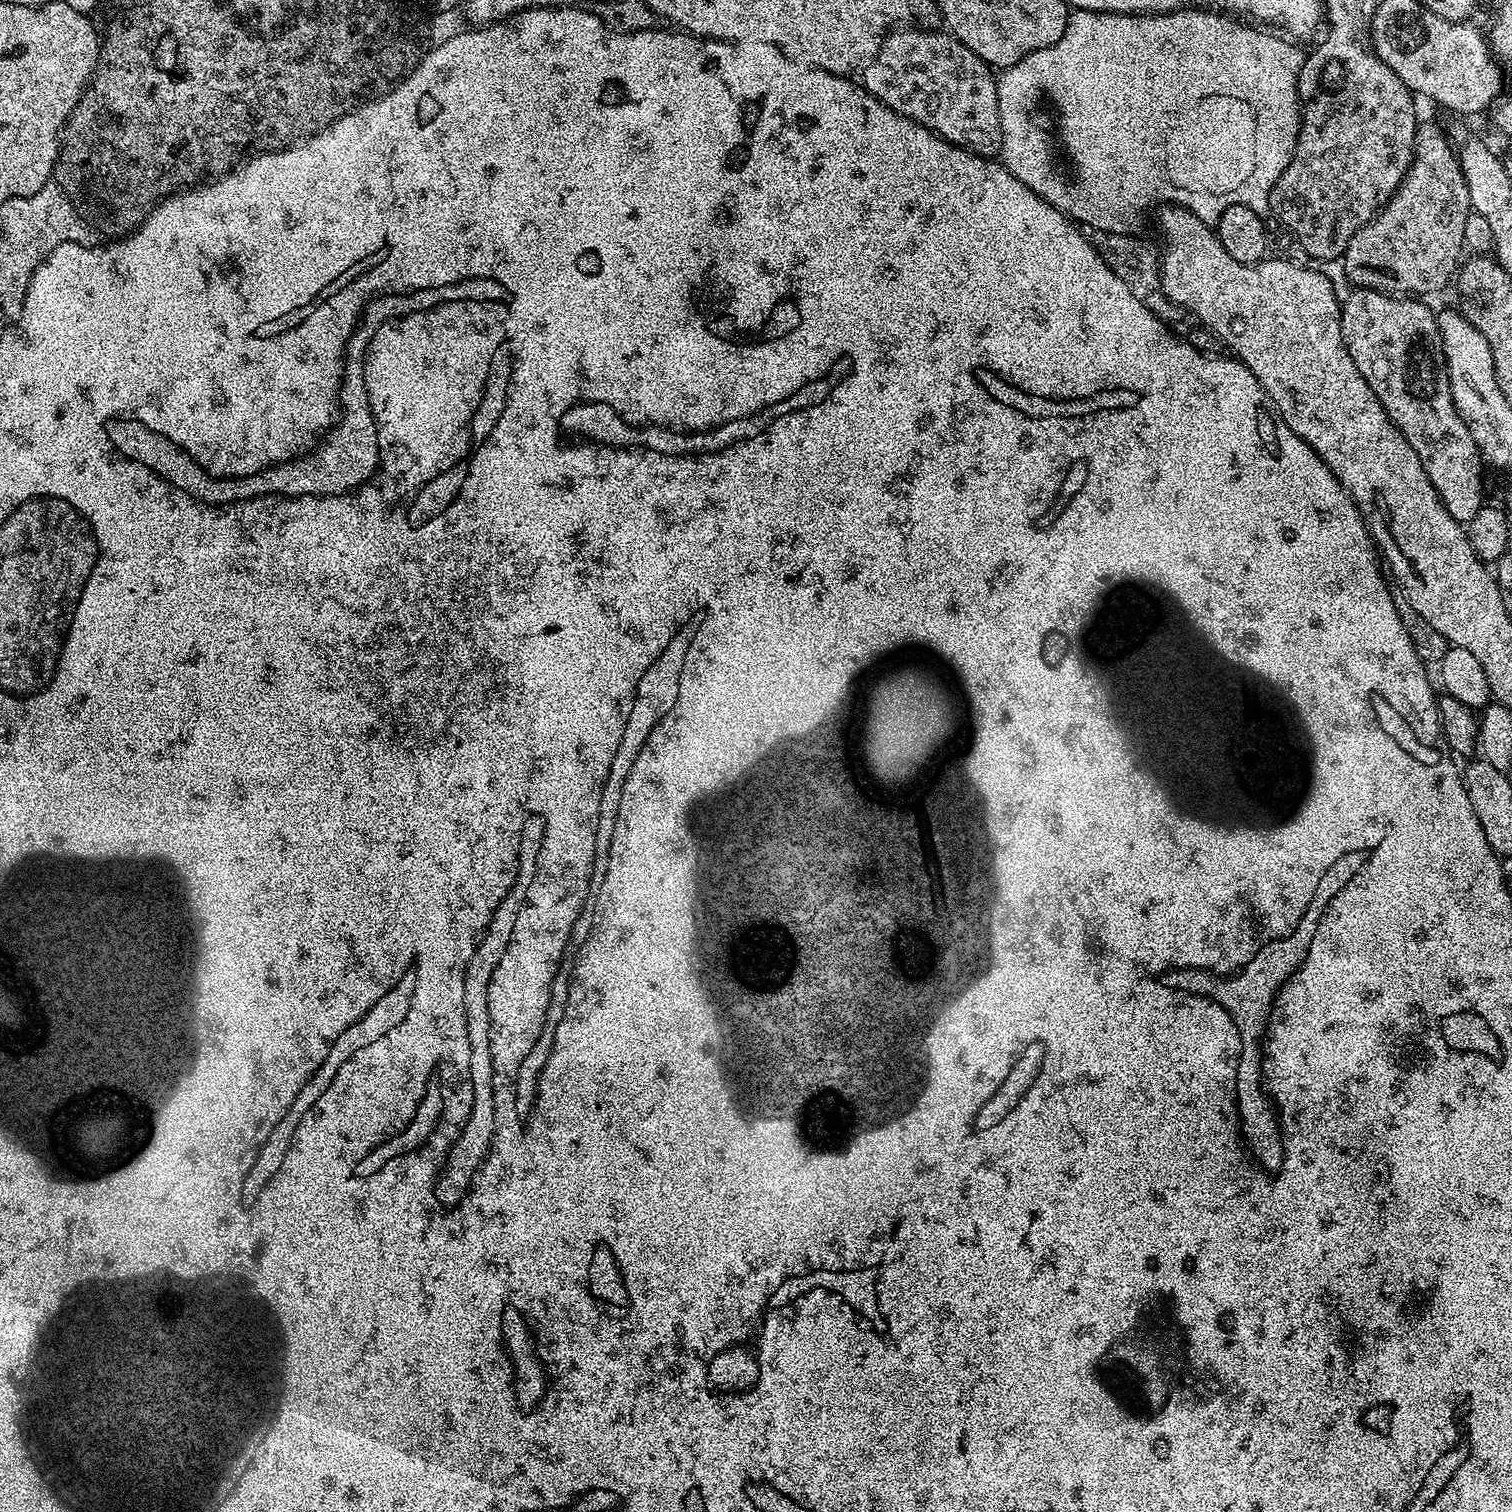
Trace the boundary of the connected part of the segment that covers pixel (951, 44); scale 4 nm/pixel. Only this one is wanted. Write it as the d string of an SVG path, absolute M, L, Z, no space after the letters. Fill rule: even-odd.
M904 30L887 33L884 41L880 43L876 57L864 65L864 89L899 116L910 118L915 124L924 125L942 137L946 143L953 144L956 148L965 148L975 156L995 157L1002 146L1002 126L998 114L998 90L993 69L985 64L982 58L978 58L974 50L967 48L951 34L940 30L900 31Z

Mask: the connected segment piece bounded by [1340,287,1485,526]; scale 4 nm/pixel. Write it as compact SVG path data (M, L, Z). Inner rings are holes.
M1357 287L1348 297L1343 297L1340 329L1350 358L1354 358L1354 366L1358 366L1362 378L1366 378L1370 390L1374 390L1378 402L1384 407L1394 426L1420 455L1422 466L1450 518L1466 526L1482 507L1483 500L1480 499L1484 496L1485 469L1474 438L1470 438L1470 430L1458 414L1454 398L1450 394L1437 313L1432 313L1424 304L1427 303L1420 298L1401 298L1396 294L1375 292L1373 288Z

